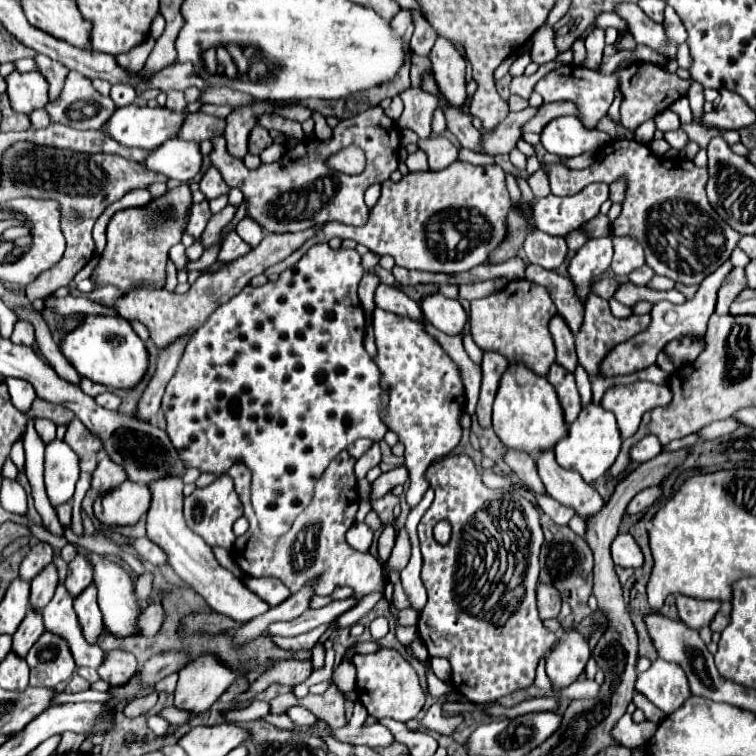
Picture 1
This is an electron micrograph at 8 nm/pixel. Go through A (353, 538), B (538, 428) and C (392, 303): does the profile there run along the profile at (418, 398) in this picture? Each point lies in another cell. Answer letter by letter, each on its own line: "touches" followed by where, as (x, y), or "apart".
A: apart
B: apart
C: touches (397, 314)

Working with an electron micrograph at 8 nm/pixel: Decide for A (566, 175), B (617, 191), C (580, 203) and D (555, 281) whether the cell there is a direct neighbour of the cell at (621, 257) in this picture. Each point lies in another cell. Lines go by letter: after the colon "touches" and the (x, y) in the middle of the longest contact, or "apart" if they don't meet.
A: touches (637, 241)
B: apart
C: apart
D: apart

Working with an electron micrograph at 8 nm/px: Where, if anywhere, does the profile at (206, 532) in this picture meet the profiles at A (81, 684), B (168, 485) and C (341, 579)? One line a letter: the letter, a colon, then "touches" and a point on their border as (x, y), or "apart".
A: apart
B: touches (191, 528)
C: touches (236, 492)

